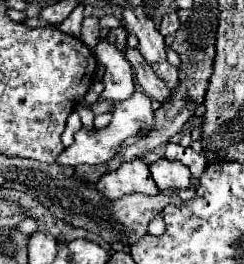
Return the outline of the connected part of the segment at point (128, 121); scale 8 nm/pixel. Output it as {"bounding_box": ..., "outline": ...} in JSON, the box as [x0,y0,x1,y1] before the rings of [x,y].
{"bounding_box":[57,91,155,167],"outline":[[[135,91],[133,97],[129,97],[127,101],[117,101],[115,103],[115,111],[111,113],[113,121],[101,129],[101,131],[87,131],[81,129],[79,133],[75,133],[75,141],[71,147],[67,147],[59,157],[57,163],[63,167],[77,167],[77,165],[101,165],[107,163],[109,159],[113,159],[119,153],[119,145],[141,133],[141,129],[151,129],[155,125],[153,121],[153,109],[151,109],[151,99],[143,93],[143,91]]]}

